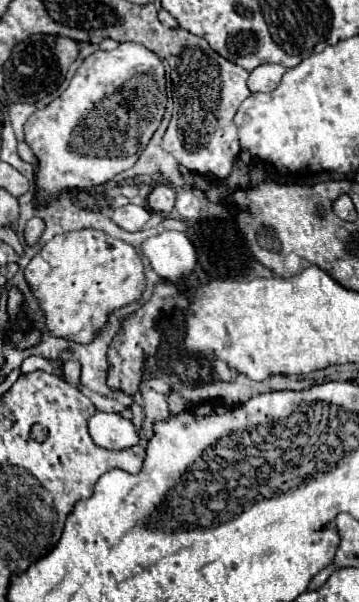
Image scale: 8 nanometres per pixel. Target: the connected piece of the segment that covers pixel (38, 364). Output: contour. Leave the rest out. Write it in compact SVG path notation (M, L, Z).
M29 356L29 358L21 364L21 372L23 372L23 374L27 374L27 372L35 372L35 370L45 370L45 372L55 374L55 376L59 376L59 378L65 380L63 370L61 370L61 368L53 368L51 362L45 360L43 356Z

